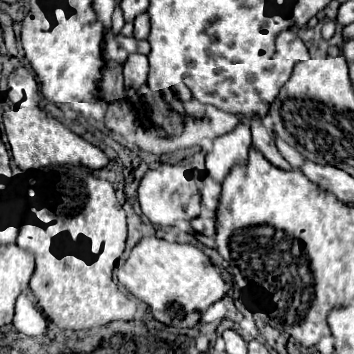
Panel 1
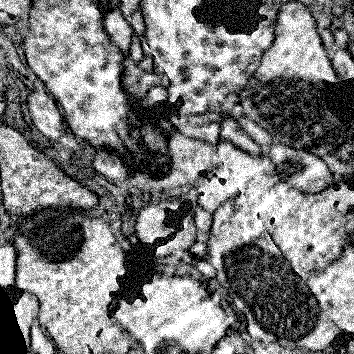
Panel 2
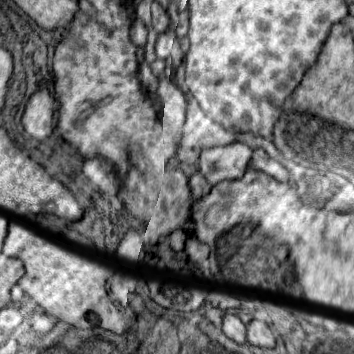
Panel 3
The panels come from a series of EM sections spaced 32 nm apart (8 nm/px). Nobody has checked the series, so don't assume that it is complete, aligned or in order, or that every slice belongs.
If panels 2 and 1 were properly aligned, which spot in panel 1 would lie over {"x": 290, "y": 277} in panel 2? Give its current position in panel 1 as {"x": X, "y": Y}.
{"x": 297, "y": 260}

